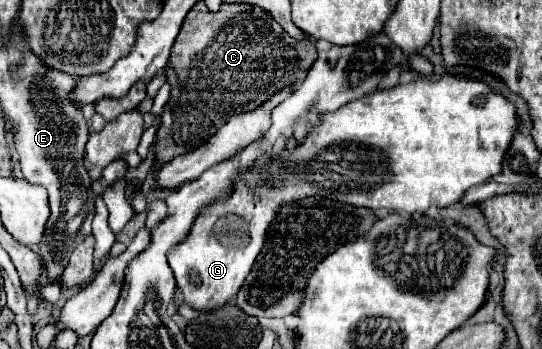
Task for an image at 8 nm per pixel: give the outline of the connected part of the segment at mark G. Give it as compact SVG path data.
M449 74L439 80L417 78L389 90L375 90L365 98L345 104L345 108L337 108L337 112L325 112L301 144L291 150L285 148L279 156L259 160L245 176L233 180L229 200L217 200L199 212L189 236L173 246L167 256L169 266L175 272L177 288L181 290L183 300L195 310L215 310L227 304L251 272L253 262L265 244L273 216L277 216L283 204L293 204L307 196L329 196L335 202L359 208L385 208L407 214L423 214L433 204L439 208L451 206L461 200L467 188L483 184L501 172L503 156L517 126L515 106L509 100L495 94L485 82Z

